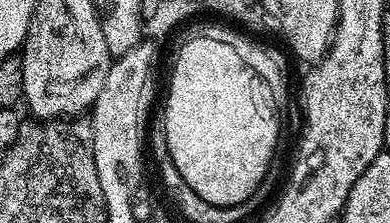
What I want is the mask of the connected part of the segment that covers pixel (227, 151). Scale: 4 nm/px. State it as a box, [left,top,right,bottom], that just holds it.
[161,33,281,207]

